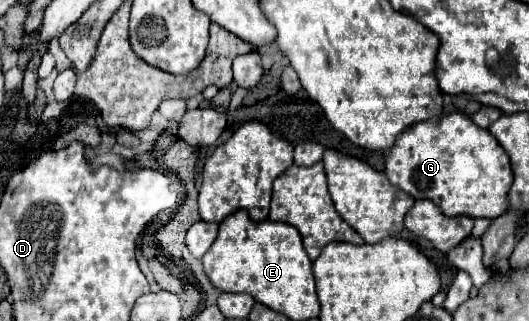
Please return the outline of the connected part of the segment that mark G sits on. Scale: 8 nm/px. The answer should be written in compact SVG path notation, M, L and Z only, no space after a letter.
M452 112L434 120L418 122L400 134L400 140L386 154L388 180L408 192L414 200L432 200L446 216L496 218L508 208L508 190L512 186L510 158L498 140L484 128L478 128L466 114Z

